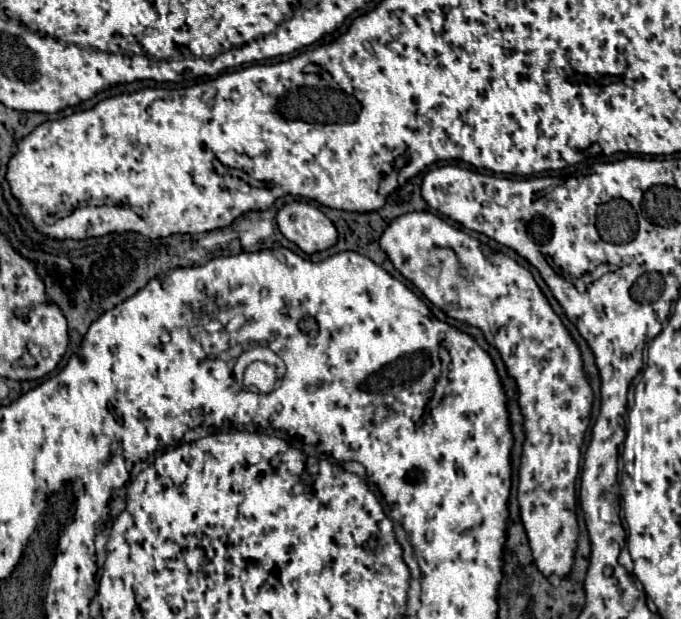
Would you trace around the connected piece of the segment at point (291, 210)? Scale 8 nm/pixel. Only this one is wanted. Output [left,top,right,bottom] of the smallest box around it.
[276,202,338,254]

